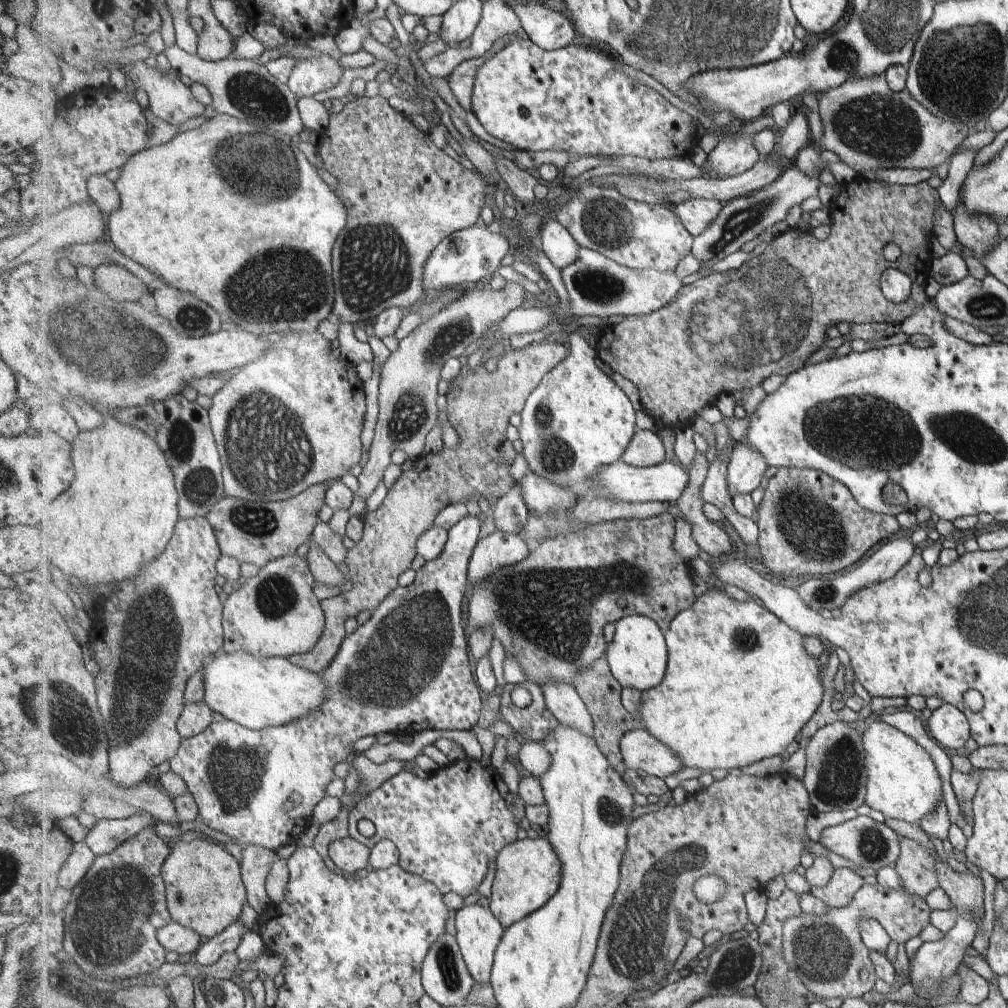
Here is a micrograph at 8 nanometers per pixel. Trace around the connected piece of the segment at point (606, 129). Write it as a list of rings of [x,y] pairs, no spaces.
[[[515,38],[509,42],[479,69],[472,96],[472,112],[488,134],[519,150],[564,150],[574,155],[575,160],[581,156],[599,155],[631,155],[653,160],[689,157],[693,147],[698,146],[697,141],[693,142],[691,122],[694,118],[675,108],[659,92],[619,72],[605,54],[585,48],[578,41],[552,51],[529,38]]]

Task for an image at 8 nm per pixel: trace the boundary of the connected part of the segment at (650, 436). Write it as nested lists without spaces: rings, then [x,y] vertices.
[[[640,430],[631,439],[621,460],[634,467],[654,467],[665,462],[665,448],[655,431]]]

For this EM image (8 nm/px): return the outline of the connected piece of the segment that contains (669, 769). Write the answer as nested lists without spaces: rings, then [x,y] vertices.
[[[638,726],[626,732],[620,747],[623,762],[629,771],[665,778],[683,769],[683,762],[674,750],[645,728]]]

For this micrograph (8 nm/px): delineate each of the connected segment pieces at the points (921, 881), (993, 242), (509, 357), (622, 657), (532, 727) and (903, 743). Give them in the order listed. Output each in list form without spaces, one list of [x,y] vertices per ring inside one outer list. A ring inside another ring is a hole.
[[[901,835],[897,837],[900,854],[892,867],[898,876],[899,889],[924,899],[940,887],[939,861],[936,861],[935,854],[925,850],[918,842]]]
[[[961,197],[951,212],[953,232],[957,242],[971,250],[979,260],[979,257],[986,255],[998,245],[997,226],[995,222],[985,218],[985,215],[971,215],[962,204]]]
[[[553,339],[541,340],[520,349],[509,349],[496,362],[494,370],[487,370],[481,360],[476,369],[463,365],[461,372],[452,380],[450,391],[447,392],[448,420],[459,433],[459,444],[451,448],[445,445],[441,452],[425,453],[413,462],[413,468],[403,473],[395,481],[382,504],[374,511],[364,512],[361,517],[364,520],[363,538],[348,550],[344,569],[350,577],[352,589],[342,592],[336,597],[322,600],[322,607],[326,614],[326,629],[317,645],[308,653],[293,655],[291,662],[297,666],[309,669],[314,673],[322,674],[337,656],[342,642],[348,635],[346,622],[351,617],[357,616],[363,610],[373,612],[394,592],[399,586],[399,576],[412,568],[417,557],[417,540],[431,527],[435,526],[438,514],[451,505],[465,503],[469,498],[474,501],[481,497],[490,500],[499,500],[505,496],[514,486],[515,480],[511,476],[511,465],[505,462],[501,446],[507,440],[507,428],[513,414],[521,414],[527,399],[535,392],[546,374],[557,368],[569,355],[569,344],[560,344]],[[527,364],[541,364],[539,370],[533,370]]]
[[[631,615],[615,622],[615,636],[605,652],[615,678],[624,687],[640,691],[659,686],[666,677],[670,657],[666,633],[655,619],[647,615]]]
[[[532,679],[522,683],[507,683],[502,690],[500,714],[523,741],[536,743],[546,739],[560,725],[558,718],[549,710],[541,684]],[[515,688],[525,688],[532,696],[528,706],[519,708],[511,694]]]
[[[883,721],[872,722],[863,732],[866,748],[868,783],[866,804],[882,813],[885,819],[917,824],[923,816],[937,809],[941,784],[931,758],[909,736]]]

